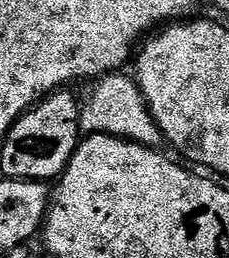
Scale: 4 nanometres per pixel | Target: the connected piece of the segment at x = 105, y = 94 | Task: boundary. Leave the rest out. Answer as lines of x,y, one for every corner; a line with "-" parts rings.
111,74
103,76
93,85
90,101
83,103
80,108
80,119
83,133
109,134
118,136
121,140
130,140
133,144
142,144
145,148
163,147
164,141
160,126
152,118
146,99
138,89
137,83
130,80
126,74

